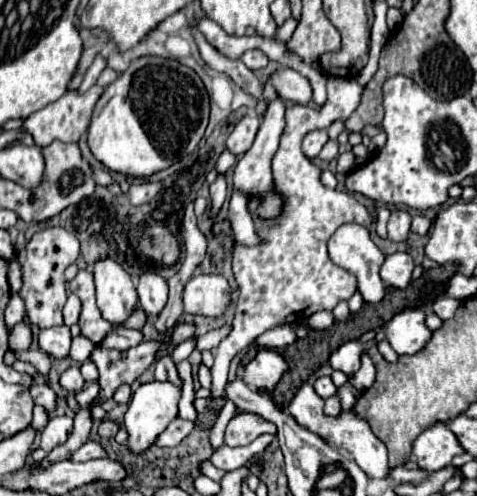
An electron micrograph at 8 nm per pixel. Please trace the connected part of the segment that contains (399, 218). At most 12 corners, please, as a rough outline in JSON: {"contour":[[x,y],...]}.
{"contour":[[393,211],[387,223],[389,241],[405,241],[411,215]]}

